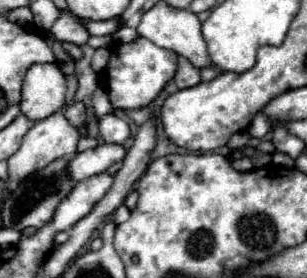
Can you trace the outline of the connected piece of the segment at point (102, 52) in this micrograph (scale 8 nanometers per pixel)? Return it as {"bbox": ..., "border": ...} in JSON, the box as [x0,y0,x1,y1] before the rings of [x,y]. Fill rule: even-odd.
{"bbox":[92,48,110,74],"border":[[[98,48],[98,50],[96,50],[96,54],[94,54],[94,58],[92,58],[92,68],[94,68],[98,74],[106,68],[108,56],[110,56],[108,48]]]}

